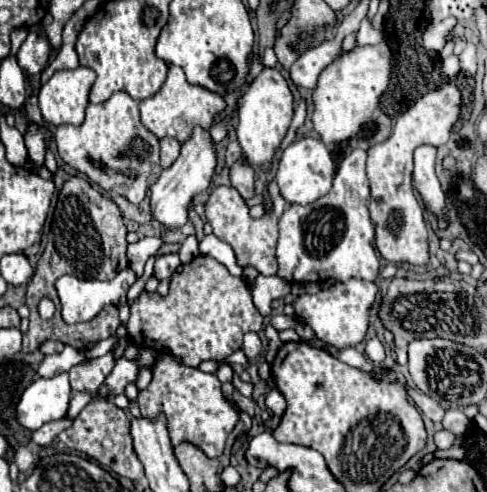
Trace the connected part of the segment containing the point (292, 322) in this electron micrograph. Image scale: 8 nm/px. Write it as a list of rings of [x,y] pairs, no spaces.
[[[274,313],[270,323],[272,323],[272,327],[274,327],[276,331],[284,331],[284,329],[296,329],[296,325],[298,325],[298,321],[296,321],[294,317],[288,317],[288,315],[284,315],[284,313]]]

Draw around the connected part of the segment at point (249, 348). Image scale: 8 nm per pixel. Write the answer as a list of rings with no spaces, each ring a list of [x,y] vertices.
[[[246,333],[246,335],[244,335],[244,345],[242,345],[242,349],[244,349],[244,353],[248,355],[250,361],[256,359],[256,357],[260,355],[260,351],[262,351],[262,341],[260,341],[260,337],[258,337],[256,333]]]

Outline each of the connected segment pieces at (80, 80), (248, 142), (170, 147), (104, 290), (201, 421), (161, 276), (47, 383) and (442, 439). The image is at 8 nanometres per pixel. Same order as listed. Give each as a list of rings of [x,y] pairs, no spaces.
[[[86,67],[72,71],[56,71],[48,83],[38,91],[40,111],[50,127],[58,125],[82,125],[84,109],[88,105],[88,93],[96,73]]]
[[[264,67],[260,75],[244,89],[236,125],[240,147],[246,155],[246,161],[252,167],[262,167],[262,169],[270,167],[270,159],[290,127],[292,115],[294,115],[294,97],[286,77],[276,67]]]
[[[172,137],[160,139],[160,165],[162,169],[168,169],[180,155],[180,143]]]
[[[124,269],[120,271],[114,279],[110,281],[96,281],[96,279],[90,279],[90,281],[80,281],[72,275],[62,275],[60,279],[56,279],[54,287],[58,291],[58,297],[60,297],[60,305],[62,305],[62,319],[68,323],[68,325],[76,325],[76,323],[86,323],[86,321],[92,321],[94,317],[100,315],[100,311],[106,307],[106,305],[116,305],[116,307],[122,307],[126,305],[126,293],[130,289],[130,285],[136,281],[136,273],[132,269]]]
[[[162,353],[156,359],[152,367],[152,383],[138,395],[138,405],[142,417],[146,419],[154,421],[158,419],[158,415],[166,415],[172,447],[186,441],[202,449],[208,457],[222,455],[226,439],[240,419],[240,411],[226,401],[222,393],[222,383],[216,375],[186,367],[170,353]]]
[[[162,255],[158,261],[156,261],[156,265],[154,265],[154,277],[158,279],[158,281],[164,281],[164,279],[168,279],[174,271],[176,271],[176,267],[180,265],[180,259],[178,259],[178,255]]]
[[[60,373],[52,379],[36,379],[22,393],[16,407],[16,415],[22,427],[36,431],[48,421],[66,417],[70,401],[68,373]]]
[[[440,429],[434,435],[434,443],[436,443],[438,449],[448,449],[454,443],[454,435],[450,431],[446,431],[446,429]]]

